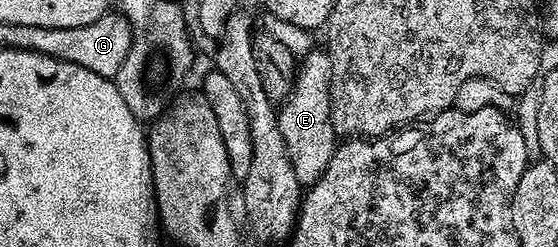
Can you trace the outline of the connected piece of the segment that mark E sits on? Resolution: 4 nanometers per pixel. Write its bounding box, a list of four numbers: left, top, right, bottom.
[278,49,338,185]

